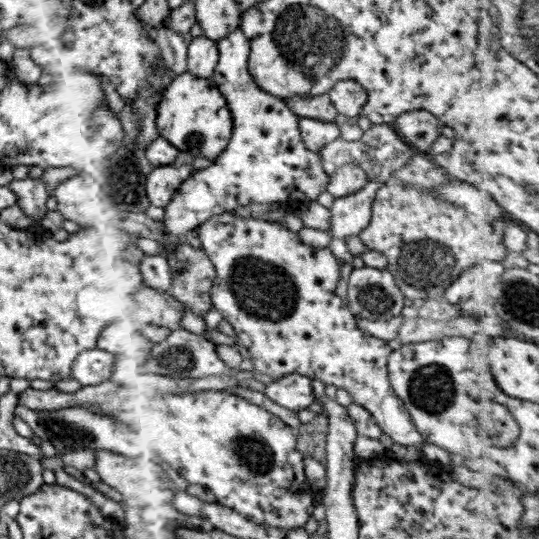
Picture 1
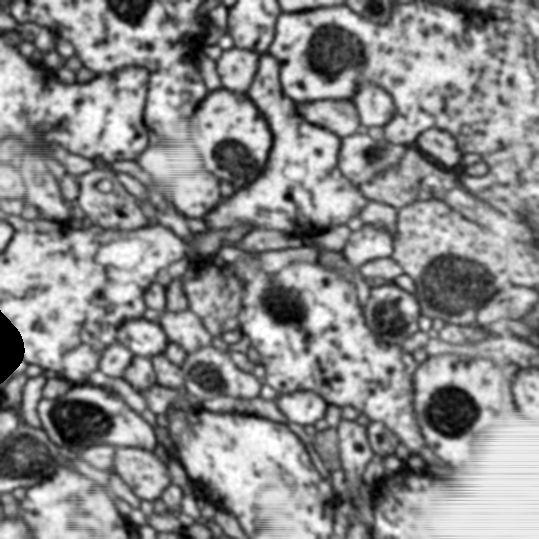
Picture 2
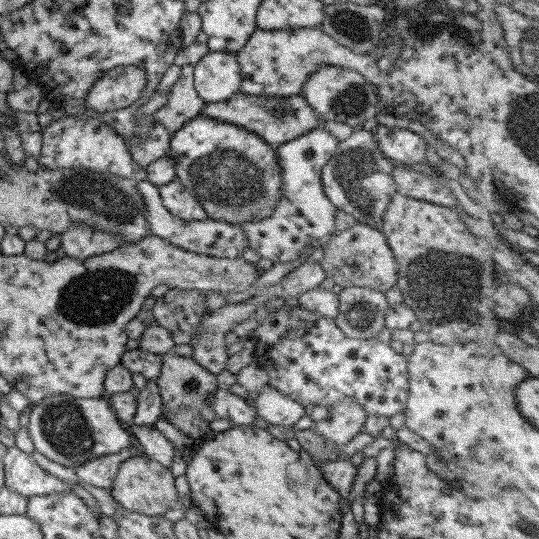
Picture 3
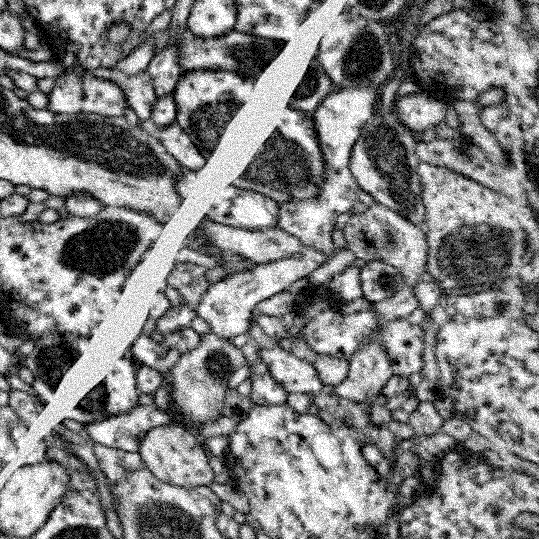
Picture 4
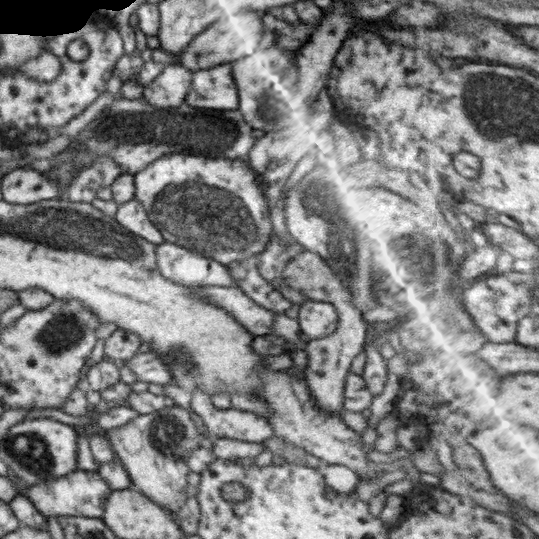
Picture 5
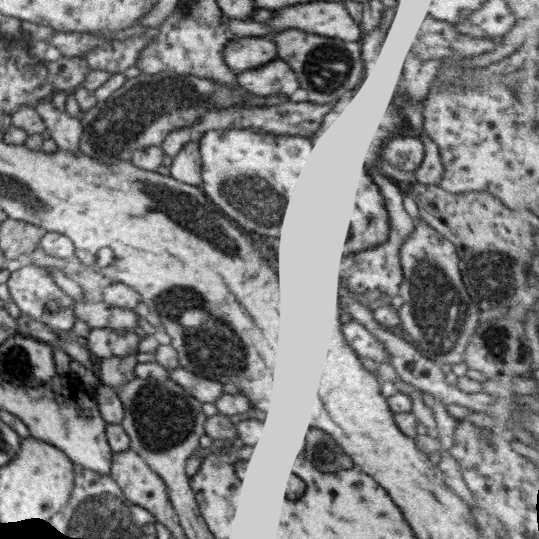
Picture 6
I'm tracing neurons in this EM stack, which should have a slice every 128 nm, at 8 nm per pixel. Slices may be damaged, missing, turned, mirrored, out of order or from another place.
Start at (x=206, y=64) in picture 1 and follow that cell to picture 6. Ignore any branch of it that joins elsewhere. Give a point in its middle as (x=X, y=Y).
(x=250, y=52)

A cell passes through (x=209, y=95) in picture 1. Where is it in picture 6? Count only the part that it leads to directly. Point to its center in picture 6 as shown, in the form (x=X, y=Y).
(x=270, y=182)

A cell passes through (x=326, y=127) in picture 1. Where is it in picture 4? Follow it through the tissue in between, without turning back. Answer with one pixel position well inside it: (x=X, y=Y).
(x=385, y=164)

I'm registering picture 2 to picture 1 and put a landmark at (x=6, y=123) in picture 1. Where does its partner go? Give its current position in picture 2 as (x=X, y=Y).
(x=32, y=110)

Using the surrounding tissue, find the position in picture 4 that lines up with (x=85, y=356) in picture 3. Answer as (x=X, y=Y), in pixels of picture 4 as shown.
(x=85, y=305)

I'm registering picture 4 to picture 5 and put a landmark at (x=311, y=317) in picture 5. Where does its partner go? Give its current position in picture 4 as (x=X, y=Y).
(x=371, y=275)

